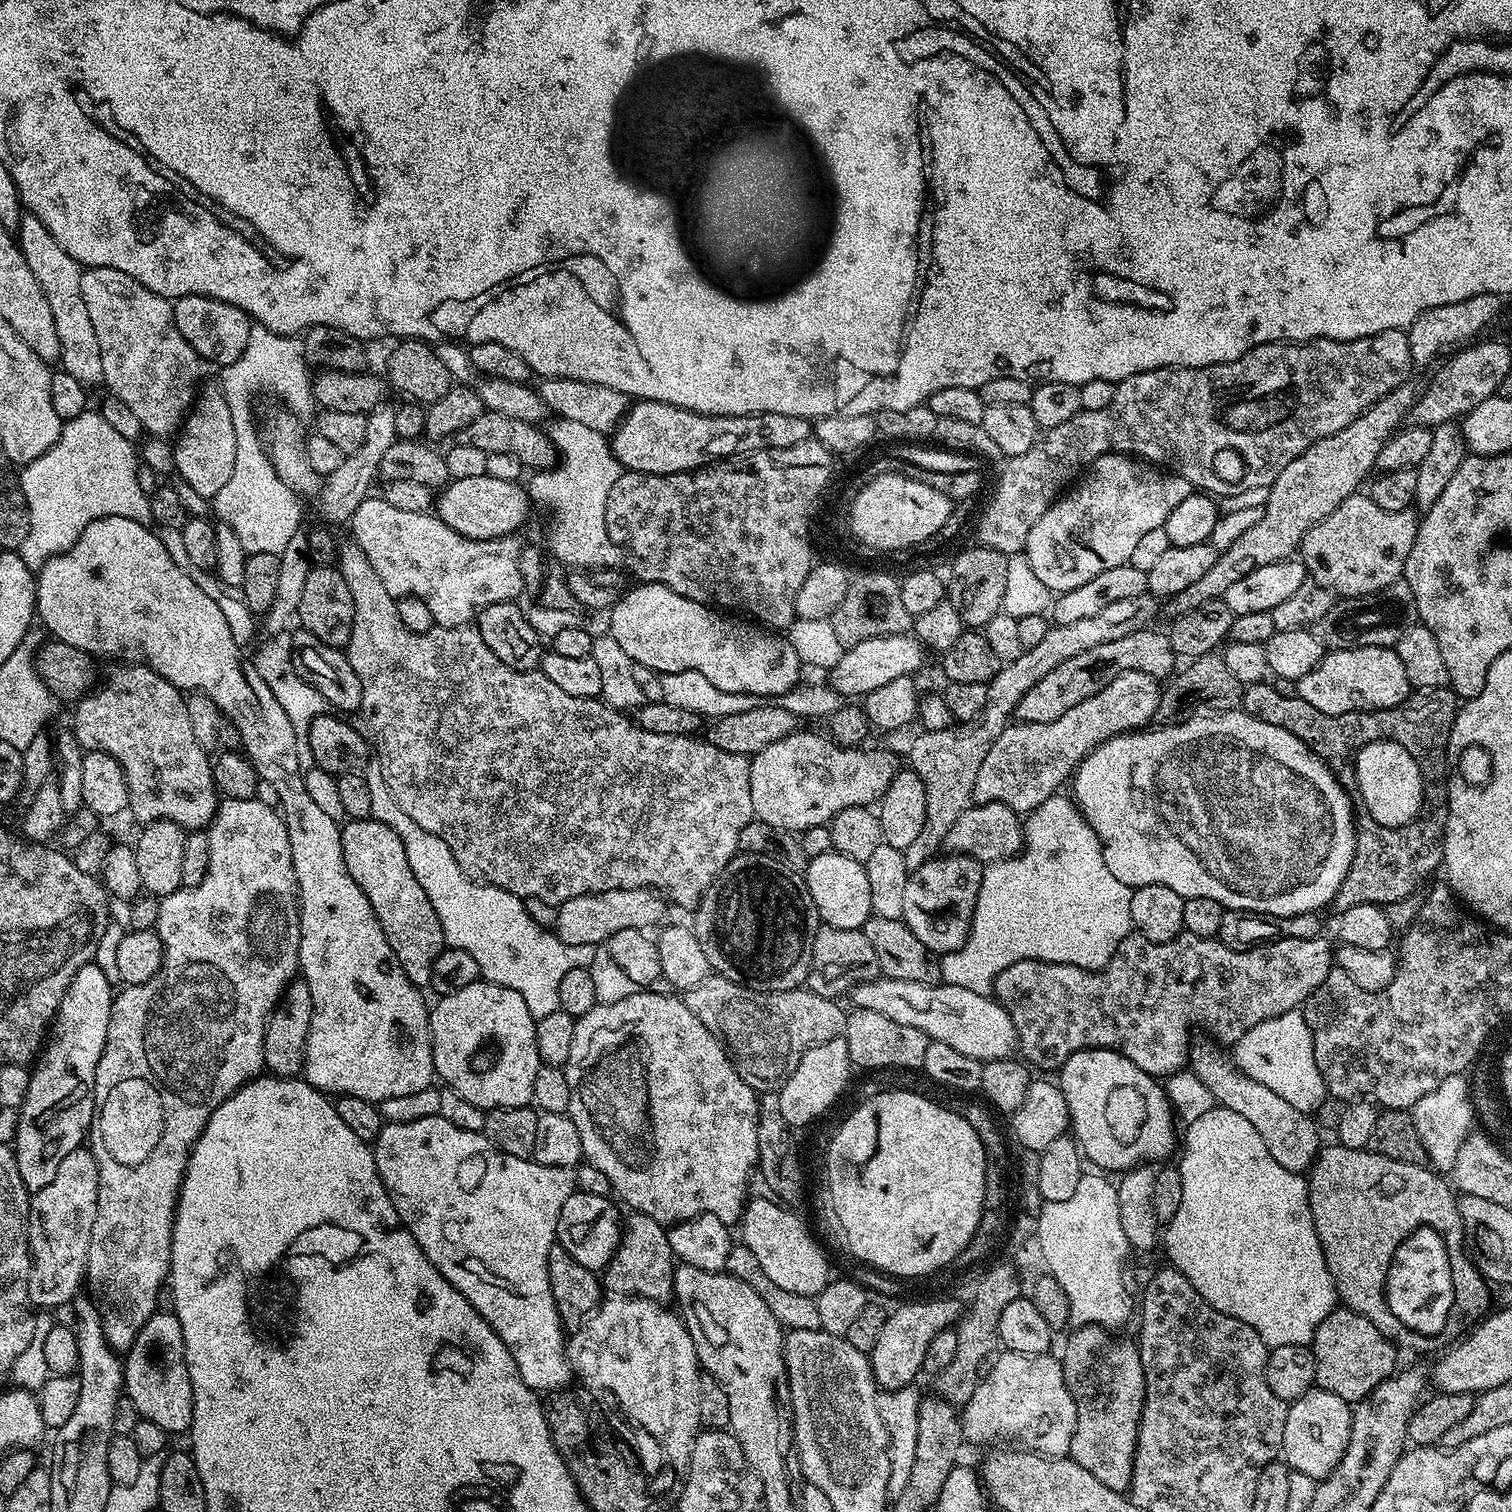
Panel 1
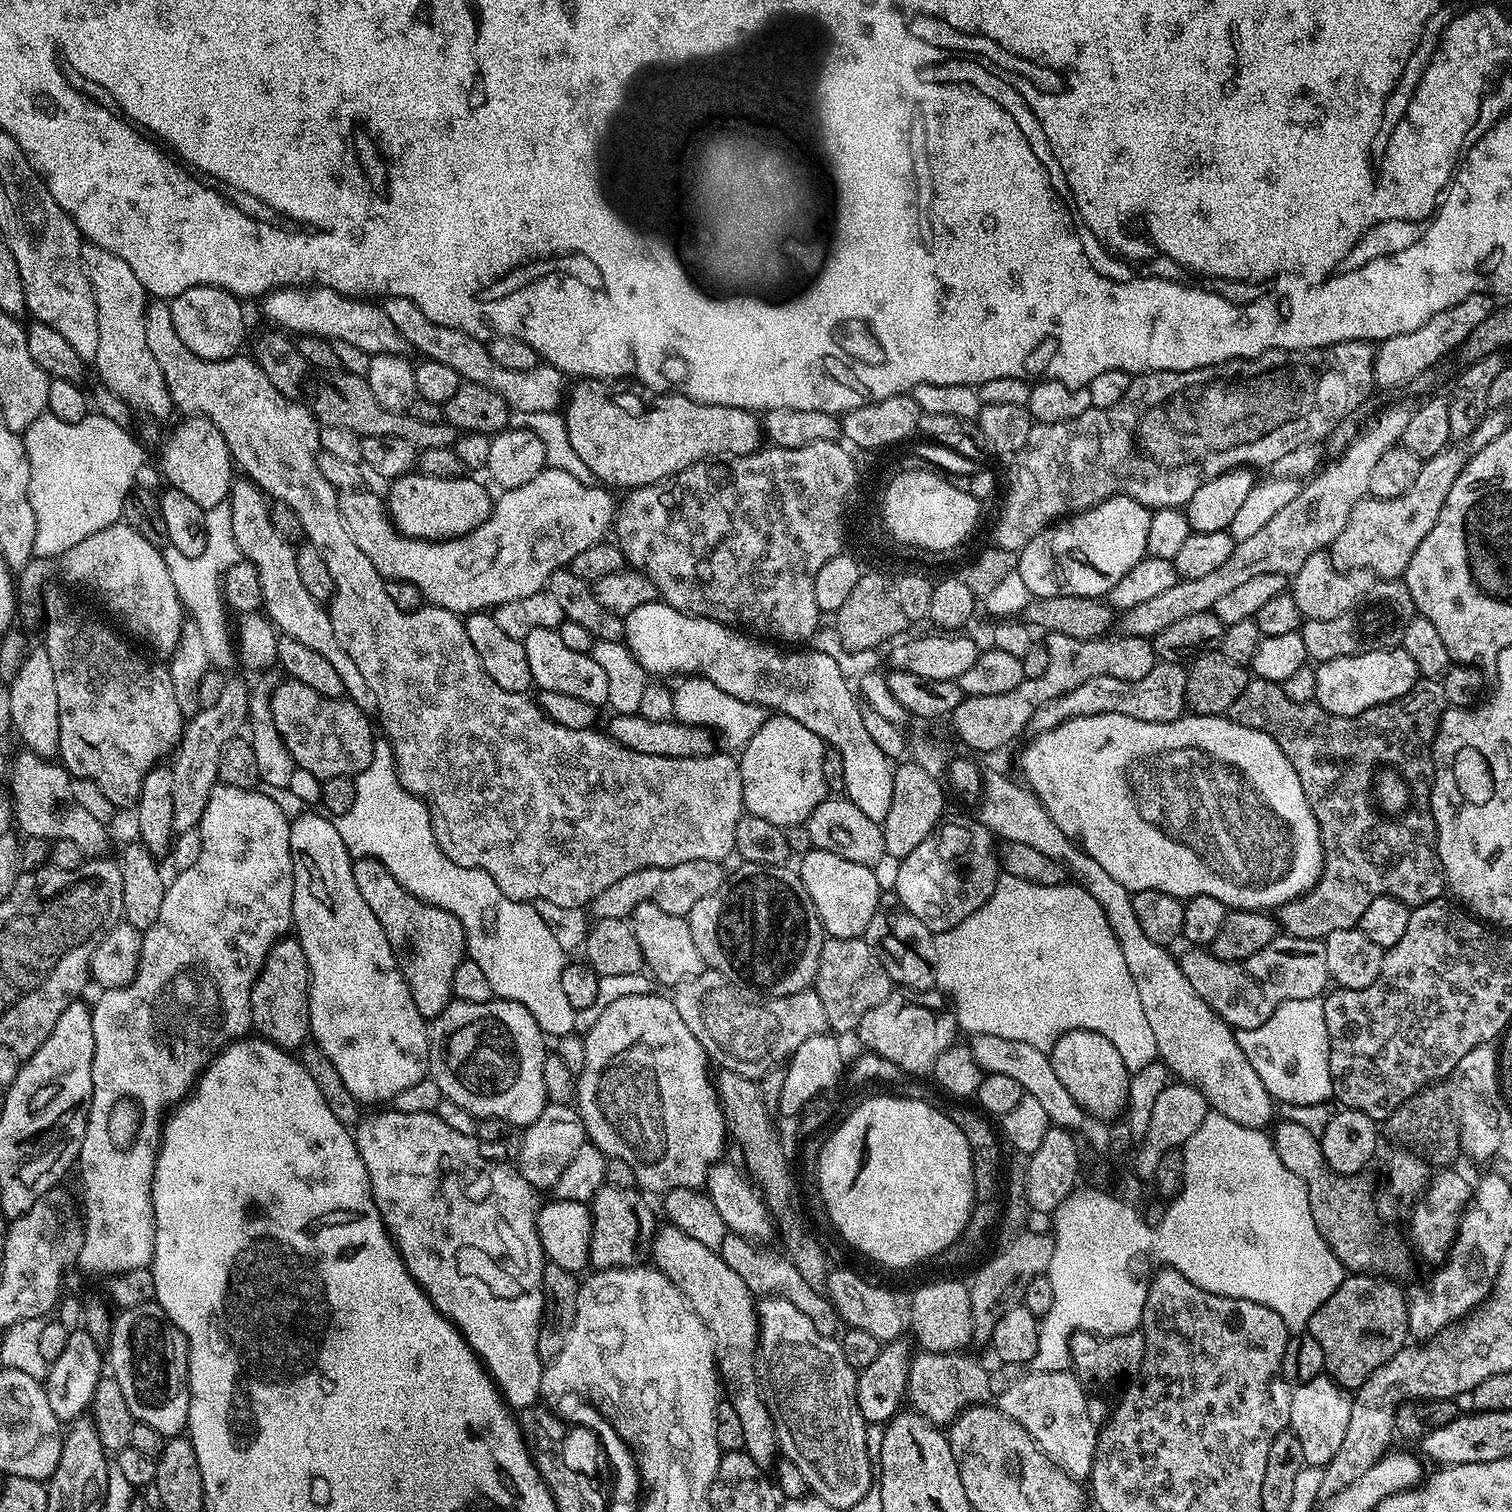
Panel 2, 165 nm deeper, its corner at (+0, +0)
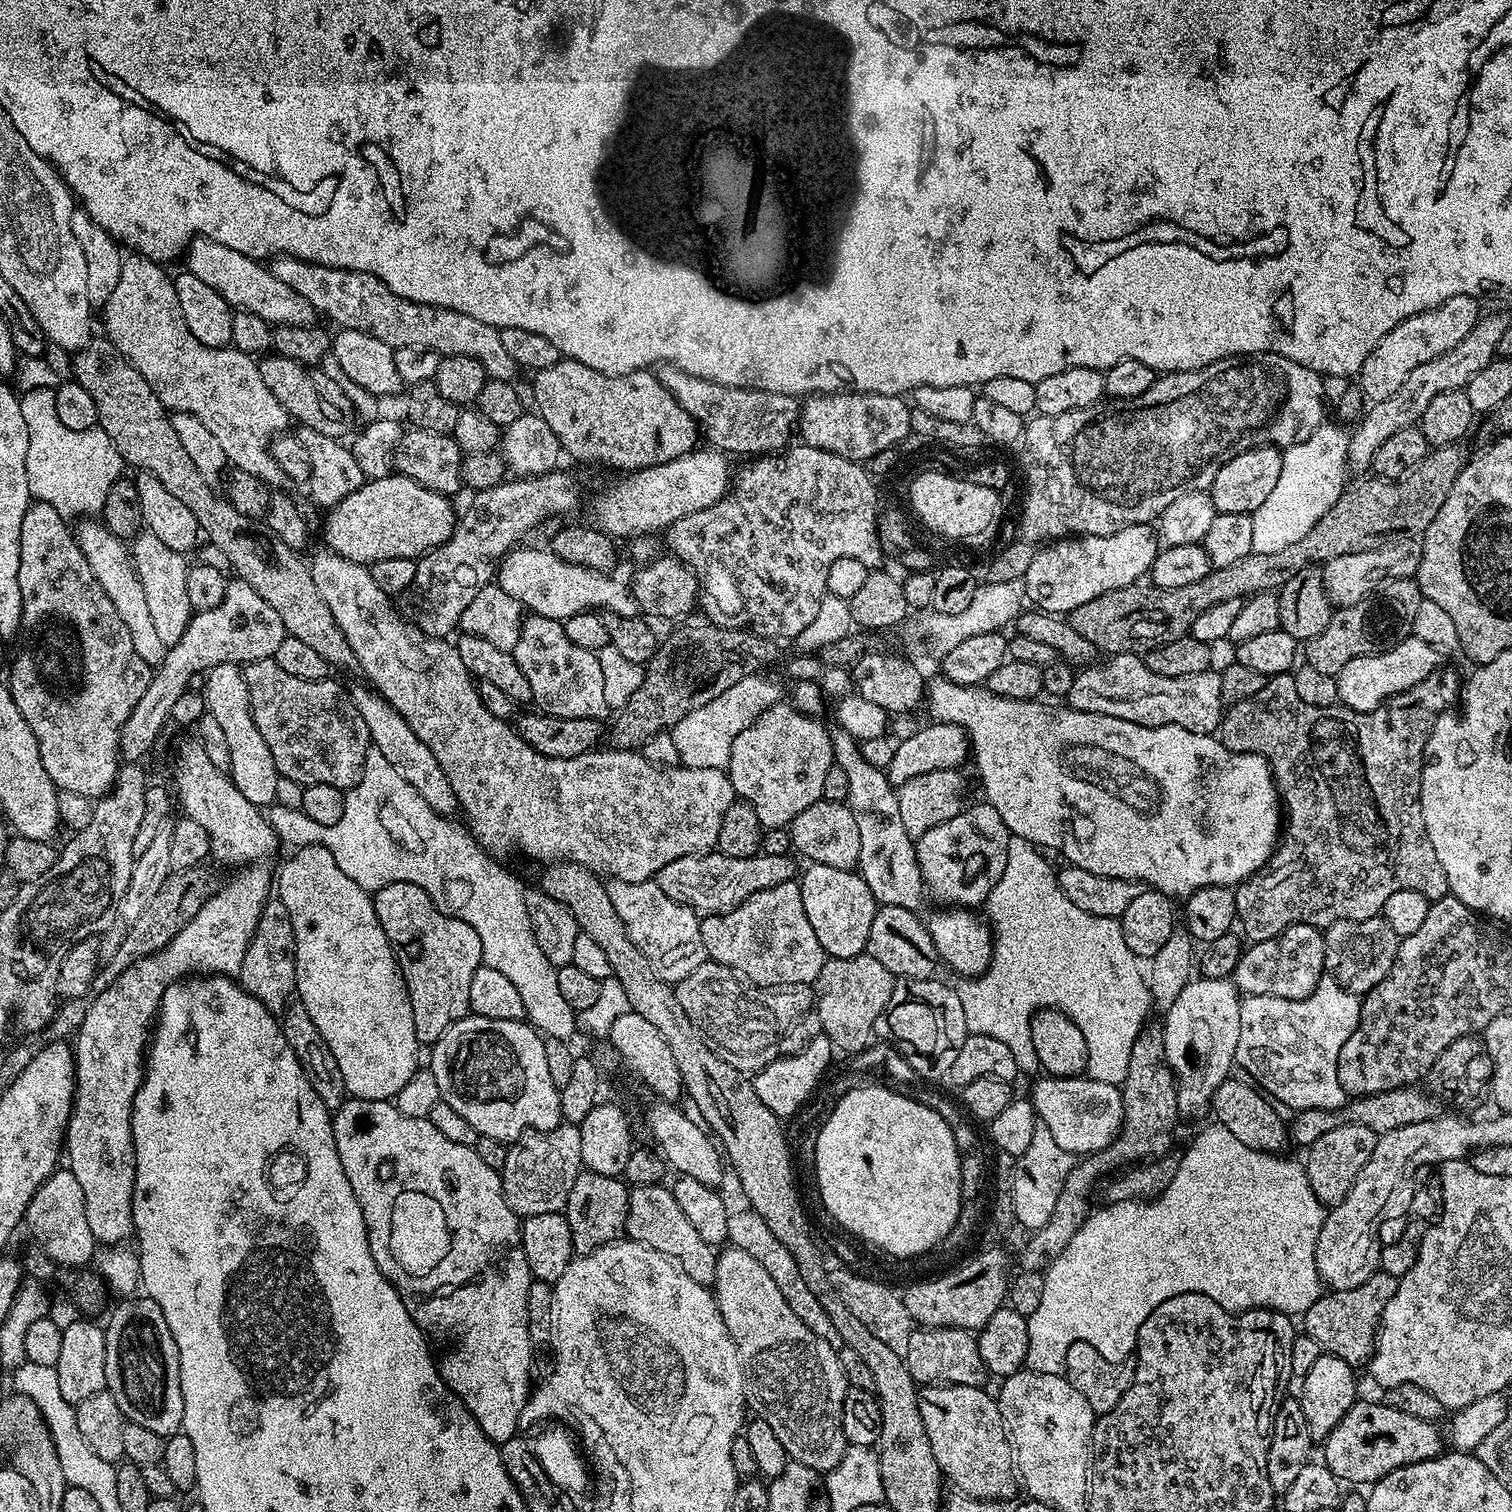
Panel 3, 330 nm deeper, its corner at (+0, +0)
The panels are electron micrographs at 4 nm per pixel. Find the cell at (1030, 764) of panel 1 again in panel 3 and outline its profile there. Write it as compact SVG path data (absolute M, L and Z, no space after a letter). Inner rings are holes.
M1112 654L1081 667L1070 686L1066 704L1074 710L1106 714L1142 726L1182 726L1194 734L1215 733L1226 711L1226 701L1220 693L1219 671L1209 670L1170 678L1145 668L1143 659L1136 654Z

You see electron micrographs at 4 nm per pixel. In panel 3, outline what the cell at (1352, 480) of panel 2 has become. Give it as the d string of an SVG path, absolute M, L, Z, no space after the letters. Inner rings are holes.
M1500 312L1494 313L1493 316L1481 315L1474 330L1470 330L1470 334L1466 334L1466 338L1462 338L1462 342L1458 342L1458 346L1454 346L1454 350L1450 350L1430 362L1422 362L1422 366L1410 370L1406 382L1402 382L1402 386L1398 386L1398 390L1394 390L1394 394L1390 394L1390 398L1375 401L1359 417L1358 423L1355 425L1357 428L1351 429L1348 437L1347 467L1349 469L1371 469L1372 459L1378 446L1386 438L1390 438L1390 434L1396 434L1403 428L1413 427L1426 410L1426 406L1430 406L1430 401L1435 395L1446 394L1446 390L1455 388L1464 389L1470 378L1474 378L1474 374L1478 374L1478 370L1482 370L1482 366L1497 359L1498 341L1502 338L1509 322L1509 317L1504 317Z

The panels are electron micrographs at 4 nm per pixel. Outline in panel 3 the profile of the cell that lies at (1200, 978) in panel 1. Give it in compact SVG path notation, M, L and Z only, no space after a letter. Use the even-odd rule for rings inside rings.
M1294 924L1269 940L1249 943L1230 979L1236 984L1236 991L1244 996L1301 1000L1316 989L1325 972L1323 931L1310 925Z

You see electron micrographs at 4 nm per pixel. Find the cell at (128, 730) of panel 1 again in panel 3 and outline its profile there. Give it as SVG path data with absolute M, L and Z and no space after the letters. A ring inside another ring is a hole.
M36 500L28 505L28 513L22 524L18 572L18 584L22 590L22 618L20 619L22 631L18 636L20 649L17 650L16 657L14 655L11 657L12 677L7 677L6 683L12 690L12 697L18 710L22 710L22 718L26 718L26 726L30 726L30 730L34 730L34 738L38 738L42 766L46 770L46 774L50 774L57 789L70 794L82 794L87 800L96 802L100 797L111 792L112 785L116 783L116 776L119 775L122 767L120 727L130 718L130 712L134 710L134 706L138 706L138 700L142 698L142 694L146 694L146 686L150 686L152 681L153 669L142 658L142 654L138 654L138 650L134 650L134 642L130 639L130 630L126 630L126 622L122 622L122 618L118 618L118 610L114 610L114 602L110 602L110 598L106 598L106 590L102 590L98 578L94 578L94 570L90 570L90 562L86 562L73 529L71 527L68 529L68 524L69 521L66 517L46 502Z

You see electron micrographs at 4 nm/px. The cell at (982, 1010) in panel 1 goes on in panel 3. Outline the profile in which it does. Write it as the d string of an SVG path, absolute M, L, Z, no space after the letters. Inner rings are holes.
M1045 1075L1043 1079L1033 1086L1030 1099L1037 1121L1046 1125L1062 1150L1083 1158L1100 1152L1116 1139L1124 1124L1124 1098L1117 1085L1098 1082L1083 1075L1067 1078Z

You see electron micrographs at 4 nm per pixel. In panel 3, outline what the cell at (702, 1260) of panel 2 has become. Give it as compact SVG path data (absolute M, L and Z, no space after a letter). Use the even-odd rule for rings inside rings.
M663 1183L635 1185L628 1194L628 1217L624 1230L627 1239L669 1256L679 1268L690 1274L690 1278L694 1278L694 1282L708 1286L715 1281L717 1249L702 1242L692 1223L686 1219L686 1213L678 1207L678 1198L674 1198L671 1187Z

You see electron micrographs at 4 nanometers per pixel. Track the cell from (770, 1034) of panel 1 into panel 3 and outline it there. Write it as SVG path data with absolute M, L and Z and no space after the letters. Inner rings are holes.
M705 959L704 964L698 966L698 970L686 974L686 978L682 978L674 987L678 1002L682 1002L682 1010L686 1010L690 1022L694 1022L694 1026L700 1031L710 1050L714 1050L714 1054L718 1054L722 1062L734 1066L745 1074L755 1074L766 1067L771 1060L777 1059L776 1047L784 1031L814 1004L814 992L809 985L790 984L782 988L753 986L734 974L732 969L710 959Z

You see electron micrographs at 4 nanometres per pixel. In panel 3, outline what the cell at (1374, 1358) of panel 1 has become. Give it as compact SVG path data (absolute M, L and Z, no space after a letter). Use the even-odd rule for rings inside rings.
M1377 1270L1362 1286L1354 1286L1354 1290L1341 1292L1325 1291L1302 1314L1303 1331L1327 1355L1342 1358L1342 1362L1353 1366L1367 1365L1372 1358L1372 1349L1376 1346L1376 1334L1380 1331L1380 1316L1384 1312L1386 1302L1394 1298L1397 1277Z

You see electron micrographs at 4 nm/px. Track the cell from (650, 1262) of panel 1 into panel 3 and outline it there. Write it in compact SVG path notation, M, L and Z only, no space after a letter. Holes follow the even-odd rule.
M581 1170L578 1178L574 1178L563 1214L570 1226L572 1250L576 1256L585 1256L602 1246L614 1244L625 1235L629 1191L629 1185L618 1176Z

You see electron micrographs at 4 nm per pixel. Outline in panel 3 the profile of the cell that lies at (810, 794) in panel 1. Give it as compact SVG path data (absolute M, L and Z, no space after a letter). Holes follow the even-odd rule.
M787 703L771 704L753 724L738 734L738 738L734 738L726 769L737 797L754 806L754 814L758 814L761 829L788 828L792 820L798 818L802 810L806 810L806 806L814 806L814 802L824 799L826 770L830 770L834 763L829 729L824 729L817 717Z

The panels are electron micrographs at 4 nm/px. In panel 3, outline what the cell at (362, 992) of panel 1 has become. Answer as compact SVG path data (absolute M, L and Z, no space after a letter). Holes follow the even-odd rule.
M305 844L297 847L296 852L284 865L274 880L274 892L286 910L290 910L290 922L294 926L294 942L296 943L296 990L295 995L299 1003L306 1006L310 1018L314 1021L314 1026L322 1030L322 1038L326 1038L326 1046L334 1053L334 1059L338 1062L338 1070L342 1070L342 1082L344 1091L349 1097L357 1100L387 1100L391 1101L410 1082L410 1078L421 1067L420 1051L422 1045L420 1039L416 1037L414 1030L414 1010L410 1010L410 994L406 990L404 975L400 973L400 964L396 960L396 949L392 947L386 938L386 930L382 930L382 922L378 922L378 914L372 905L372 896L354 882L354 878L346 878L342 870L338 870L338 862L334 862L334 854L326 850L323 844Z

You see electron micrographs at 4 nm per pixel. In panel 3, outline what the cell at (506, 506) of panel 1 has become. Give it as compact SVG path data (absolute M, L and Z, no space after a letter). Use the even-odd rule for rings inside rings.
M389 474L382 478L378 478L377 480L368 480L361 488L358 488L354 494L350 494L344 500L341 500L335 508L327 513L328 534L330 536L328 544L332 547L329 549L337 556L344 556L347 560L355 561L356 564L366 564L369 566L375 564L376 561L381 560L382 558L419 558L423 556L428 549L437 548L439 544L446 542L452 536L452 532L456 528L458 512L457 509L452 509L452 504L448 500L451 499L449 499L445 493L430 490L426 486L422 486L418 482L414 482L410 478L406 478L399 474Z

